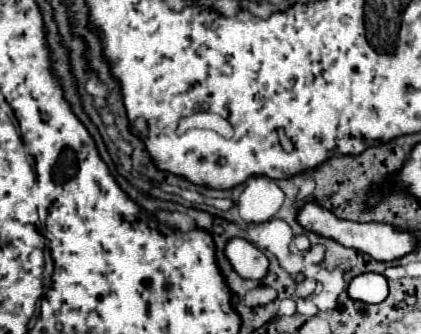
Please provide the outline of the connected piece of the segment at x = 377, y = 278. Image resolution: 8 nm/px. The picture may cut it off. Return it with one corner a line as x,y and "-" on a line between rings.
369,272
369,274
361,274
355,276
349,284
349,296
353,300
369,300
369,302
381,302
387,298
389,288
387,288
387,280
381,274

